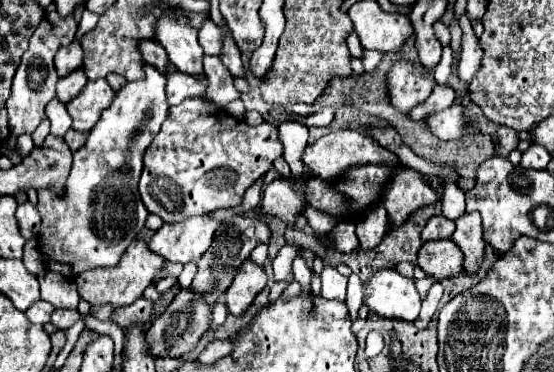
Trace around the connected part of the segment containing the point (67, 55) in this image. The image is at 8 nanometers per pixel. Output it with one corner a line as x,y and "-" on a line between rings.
73,41
67,47
61,47
57,51
55,57
55,69
59,73
59,77
67,77
69,73
73,73
73,69
79,69
83,65
83,49
77,41

